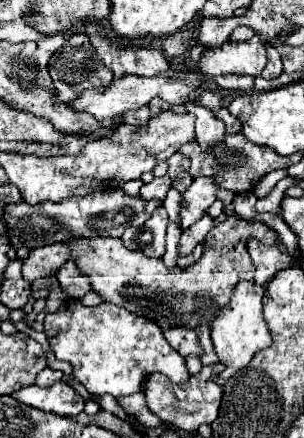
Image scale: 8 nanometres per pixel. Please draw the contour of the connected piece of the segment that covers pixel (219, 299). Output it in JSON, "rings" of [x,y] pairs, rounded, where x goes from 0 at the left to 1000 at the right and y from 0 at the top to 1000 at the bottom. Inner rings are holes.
{"rings":[[[750,495],[678,537],[671,582],[618,614],[546,614],[533,591],[480,587],[467,573],[428,573],[395,546],[230,546],[217,555],[230,564],[230,591],[250,600],[263,623],[296,637],[303,664],[316,664],[342,687],[474,719],[533,751],[638,751],[645,737],[691,737],[711,724],[717,705],[757,687],[776,646],[836,632],[836,605],[809,573],[809,550],[822,541],[842,541],[875,559],[901,559],[908,550],[908,532],[882,514]]]}

